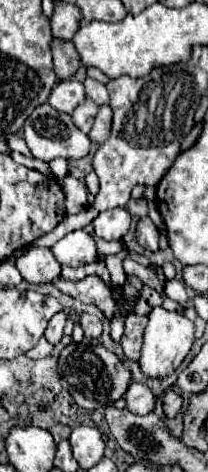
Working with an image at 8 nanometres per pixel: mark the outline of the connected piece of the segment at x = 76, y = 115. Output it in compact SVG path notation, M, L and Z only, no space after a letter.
M86 98L86 100L84 100L82 104L78 104L78 108L72 112L72 120L74 120L74 124L76 124L84 134L88 134L90 128L92 128L92 120L94 120L96 112L98 112L98 104L92 104L92 100Z

